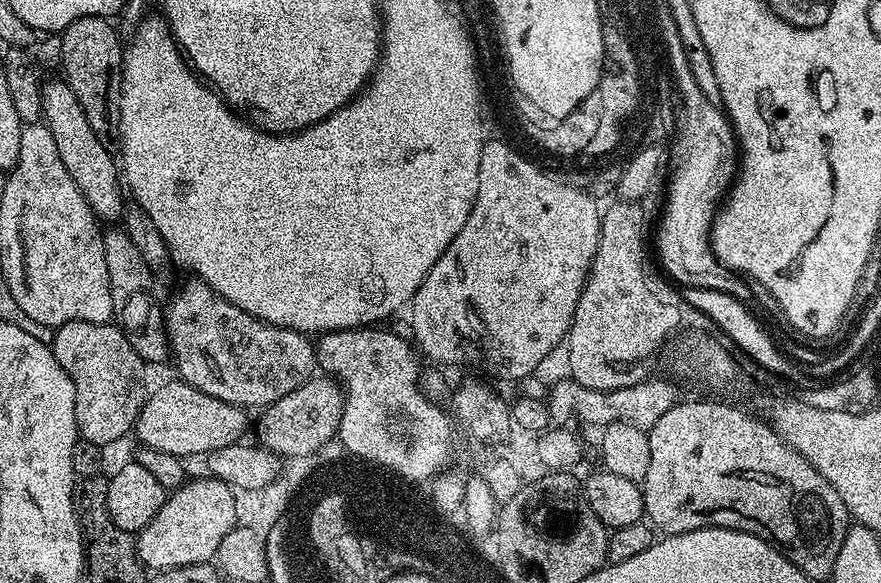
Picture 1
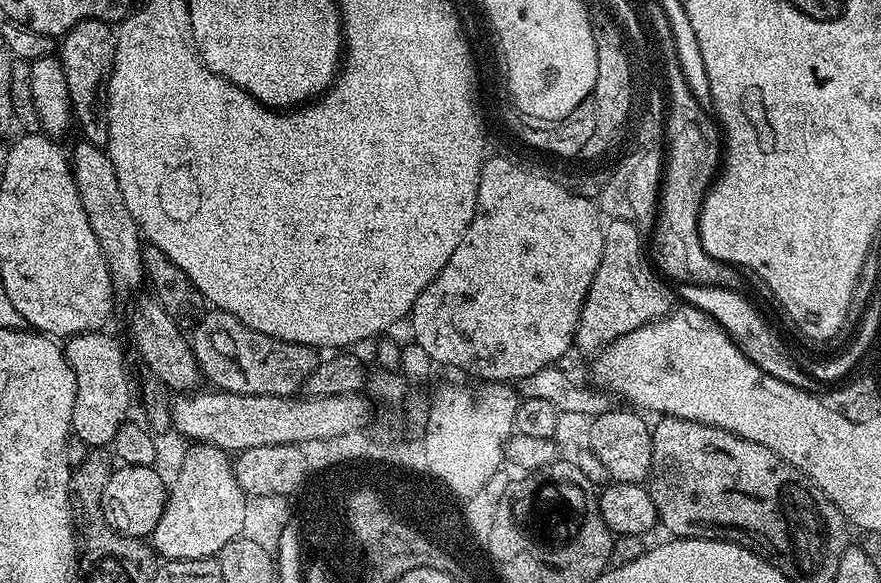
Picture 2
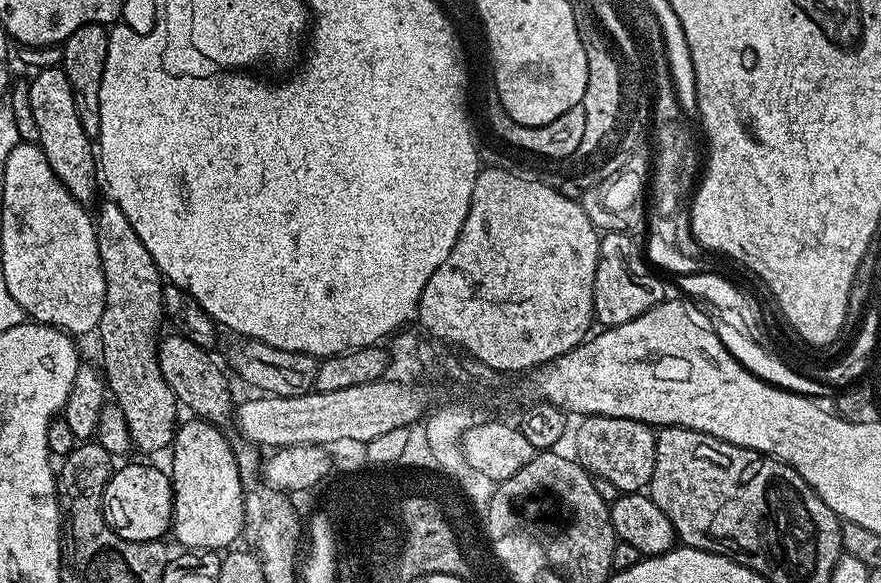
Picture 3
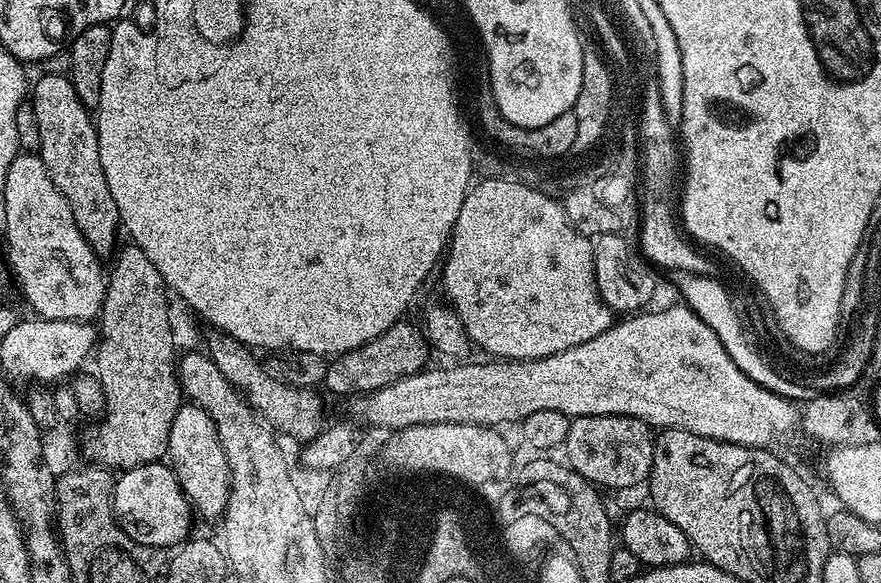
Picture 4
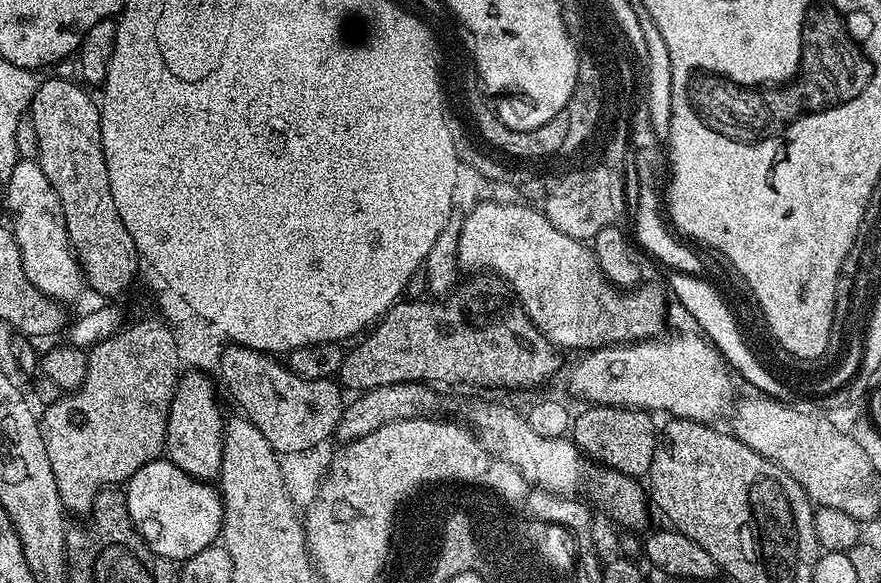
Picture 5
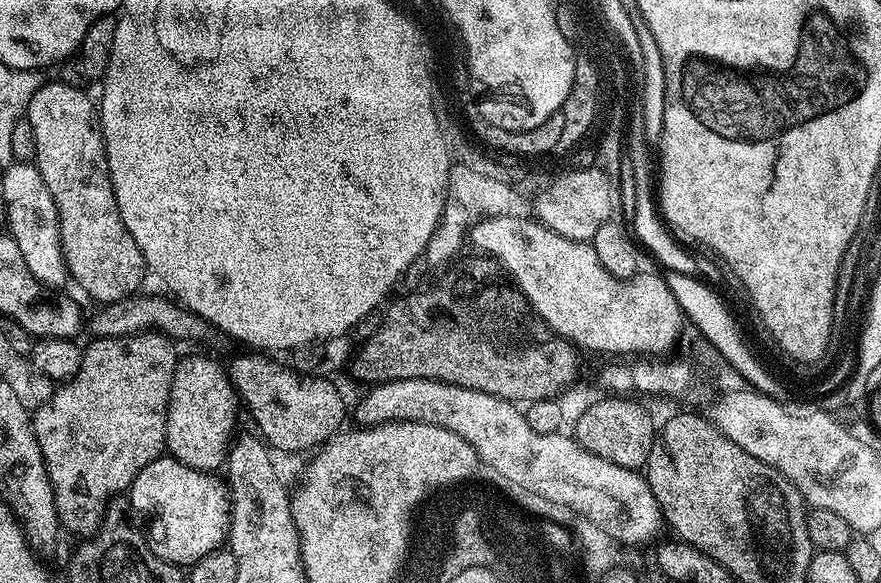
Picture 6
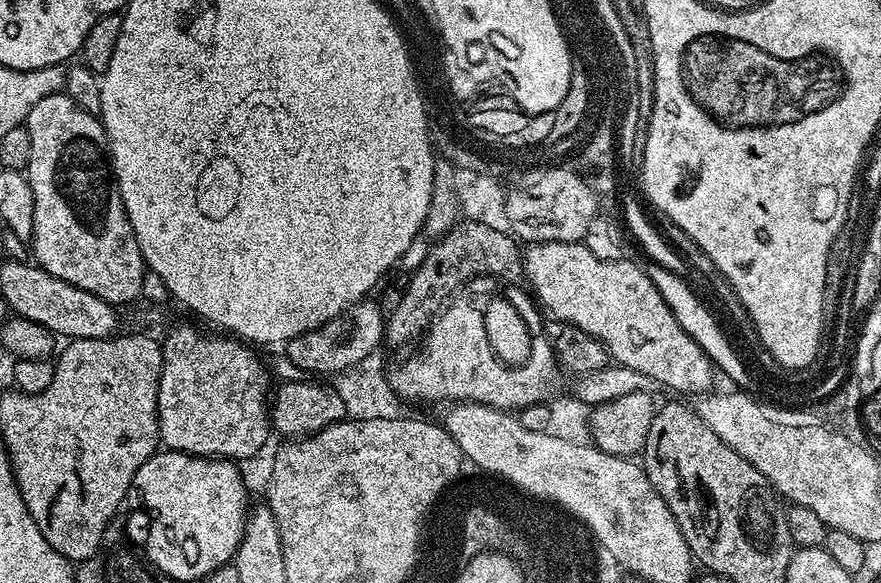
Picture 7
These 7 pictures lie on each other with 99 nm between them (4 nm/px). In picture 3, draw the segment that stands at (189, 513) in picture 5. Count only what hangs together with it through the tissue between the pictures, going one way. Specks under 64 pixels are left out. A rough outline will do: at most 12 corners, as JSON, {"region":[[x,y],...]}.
{"region":[[152,464],[117,467],[104,517],[130,542],[167,537],[172,482]]}

